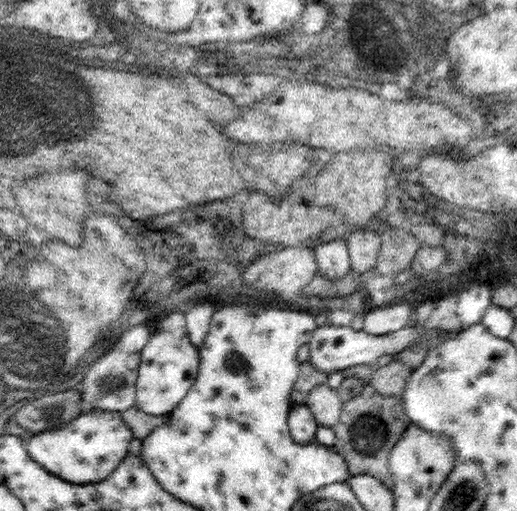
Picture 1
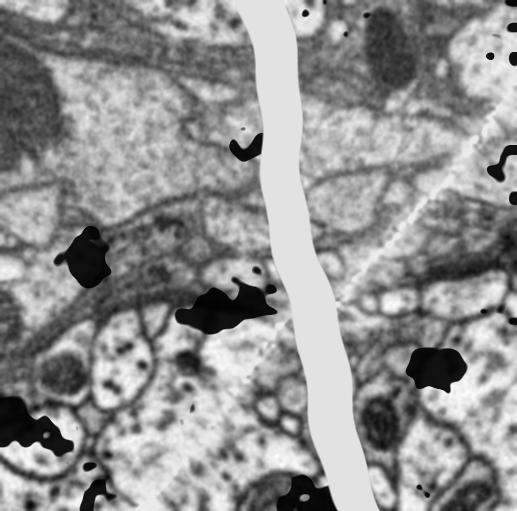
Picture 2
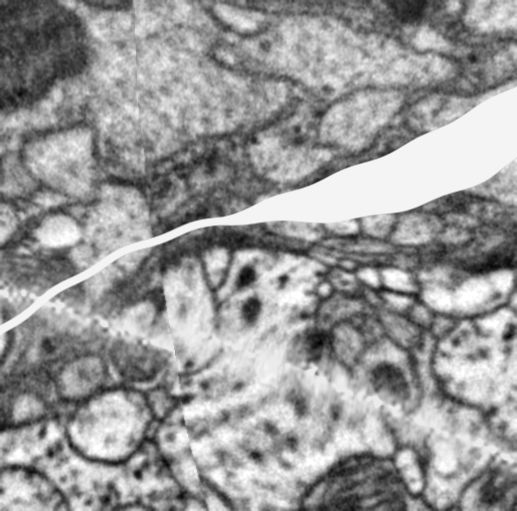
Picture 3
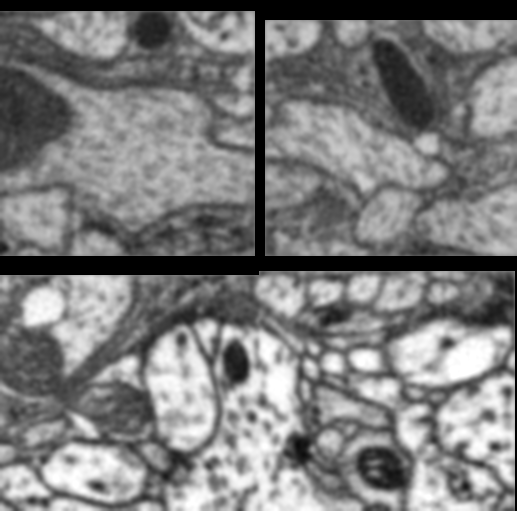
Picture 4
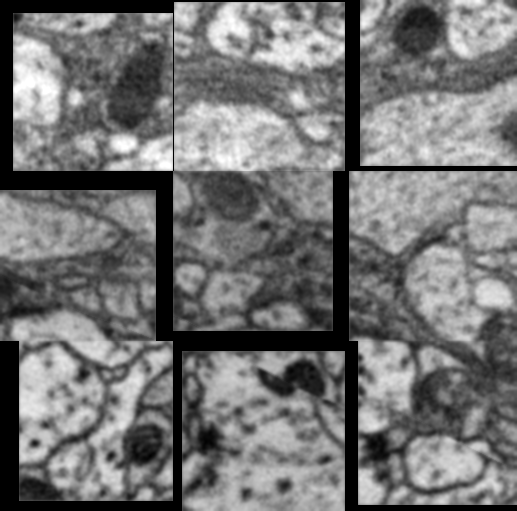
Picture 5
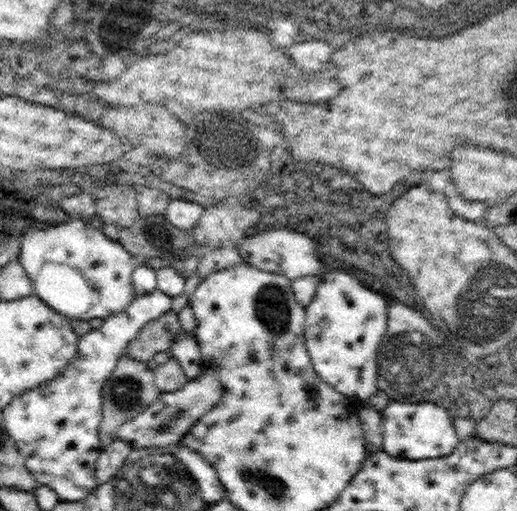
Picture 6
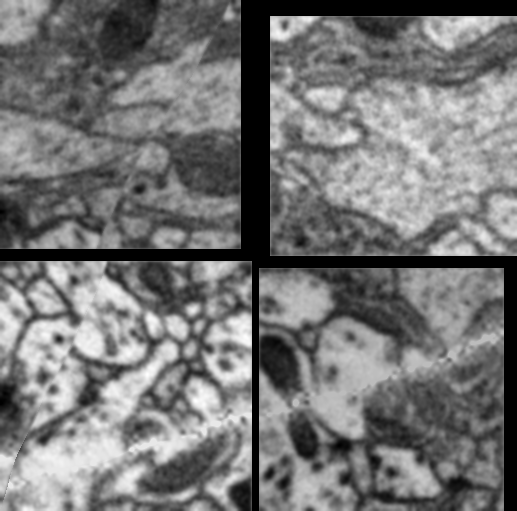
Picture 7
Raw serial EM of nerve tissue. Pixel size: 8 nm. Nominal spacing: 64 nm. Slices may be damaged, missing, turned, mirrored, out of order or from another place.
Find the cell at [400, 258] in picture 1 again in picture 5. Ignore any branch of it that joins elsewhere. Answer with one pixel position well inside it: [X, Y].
[121, 300]

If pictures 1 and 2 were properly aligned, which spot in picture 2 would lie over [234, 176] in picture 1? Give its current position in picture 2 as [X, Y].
[197, 179]

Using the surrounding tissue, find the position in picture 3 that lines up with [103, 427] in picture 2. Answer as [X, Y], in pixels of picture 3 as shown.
[170, 413]

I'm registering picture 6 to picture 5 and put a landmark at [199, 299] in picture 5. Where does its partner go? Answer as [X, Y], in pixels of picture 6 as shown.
[194, 236]

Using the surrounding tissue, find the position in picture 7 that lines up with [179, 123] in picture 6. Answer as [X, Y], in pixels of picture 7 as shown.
[166, 151]

